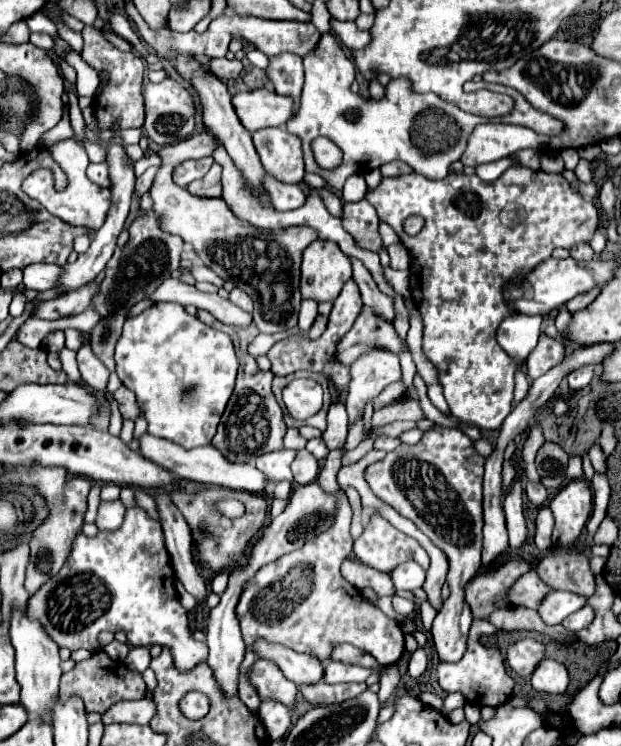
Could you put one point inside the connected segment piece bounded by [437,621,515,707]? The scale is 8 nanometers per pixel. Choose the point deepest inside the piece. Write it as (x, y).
(481, 676)

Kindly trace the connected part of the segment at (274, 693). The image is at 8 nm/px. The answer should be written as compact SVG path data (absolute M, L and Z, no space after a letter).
M255 661L247 673L247 679L251 683L251 687L257 691L261 701L267 699L275 699L279 703L283 703L289 711L295 709L297 703L297 685L289 683L281 671L277 671L277 667L273 667L273 663L265 663L265 661Z

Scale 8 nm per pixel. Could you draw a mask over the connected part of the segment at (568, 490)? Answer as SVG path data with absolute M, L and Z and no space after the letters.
M573 479L553 495L549 507L555 515L553 545L571 545L593 511L591 485L585 479Z

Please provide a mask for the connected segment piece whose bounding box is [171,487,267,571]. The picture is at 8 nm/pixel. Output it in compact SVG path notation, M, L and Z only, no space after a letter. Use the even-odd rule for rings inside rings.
M225 487L203 489L199 493L195 493L195 495L187 495L183 491L175 491L175 493L171 493L171 499L175 501L175 505L185 515L185 519L187 519L187 523L191 527L191 533L197 539L199 561L205 567L213 569L213 571L233 569L235 563L239 561L243 549L253 541L253 537L261 531L261 527L267 521L267 503L265 503L265 499L261 499L259 495L249 493L249 491L235 491L235 489L225 489ZM225 499L241 501L245 505L243 517L229 519L215 507L217 501L225 501Z

